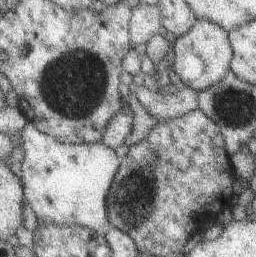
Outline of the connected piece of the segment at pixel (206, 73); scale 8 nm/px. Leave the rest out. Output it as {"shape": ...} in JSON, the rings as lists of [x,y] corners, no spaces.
{"shape":[[[196,18],[186,33],[177,36],[175,43],[170,45],[171,63],[170,69],[179,77],[181,82],[199,92],[213,86],[227,73],[232,52],[226,37],[226,32],[208,20]]]}

